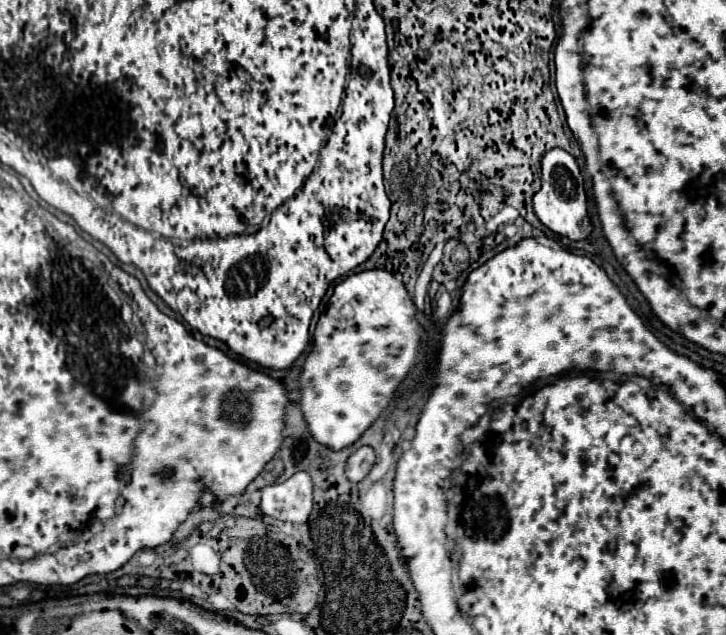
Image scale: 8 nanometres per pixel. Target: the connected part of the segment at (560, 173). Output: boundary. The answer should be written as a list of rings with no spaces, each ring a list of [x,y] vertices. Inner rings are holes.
[[[552,148],[548,150],[542,160],[542,186],[534,194],[532,204],[538,220],[550,228],[552,232],[566,236],[570,240],[582,240],[590,232],[590,222],[588,222],[588,210],[586,210],[586,192],[584,192],[584,180],[580,176],[580,168],[566,150],[562,148]]]

